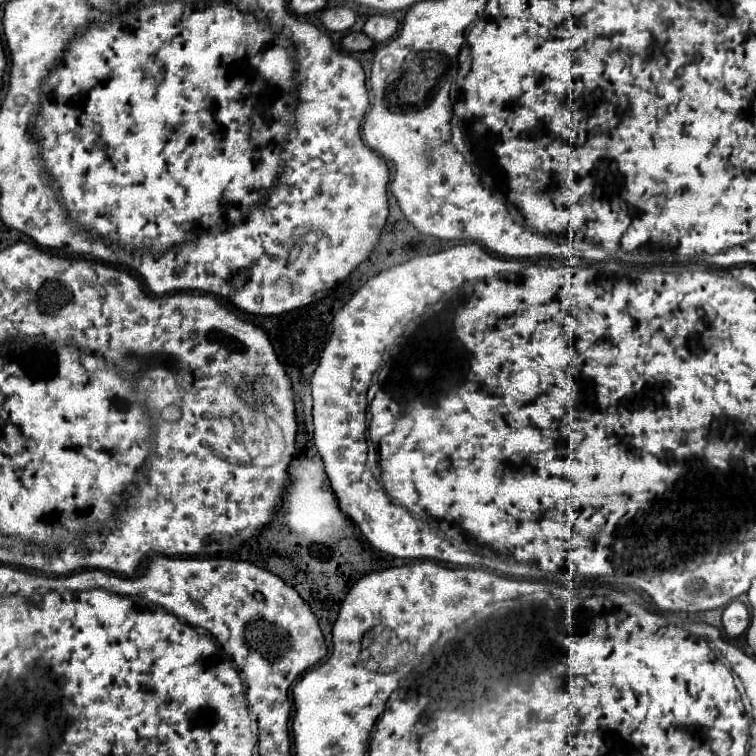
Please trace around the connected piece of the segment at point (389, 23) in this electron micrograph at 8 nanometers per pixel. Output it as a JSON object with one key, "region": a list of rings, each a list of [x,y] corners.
{"region":[[[372,15],[364,25],[364,33],[374,43],[388,41],[396,33],[396,29],[398,29],[398,21],[392,15]]]}

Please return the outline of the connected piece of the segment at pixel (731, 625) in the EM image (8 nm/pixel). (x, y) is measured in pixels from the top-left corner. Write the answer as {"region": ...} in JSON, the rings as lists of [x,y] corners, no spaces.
{"region":[[[732,601],[722,615],[724,631],[728,637],[738,637],[748,627],[748,609],[740,601]]]}

